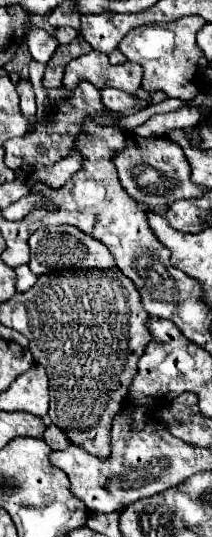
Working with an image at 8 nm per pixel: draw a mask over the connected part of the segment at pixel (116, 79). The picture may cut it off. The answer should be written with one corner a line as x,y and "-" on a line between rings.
91,51
87,55
81,55
73,61
69,61
65,69
63,85
71,91
79,81
87,79
97,89
103,87
117,87
121,91
135,93
141,85
141,67
137,63
123,63
123,65
111,65
105,53

